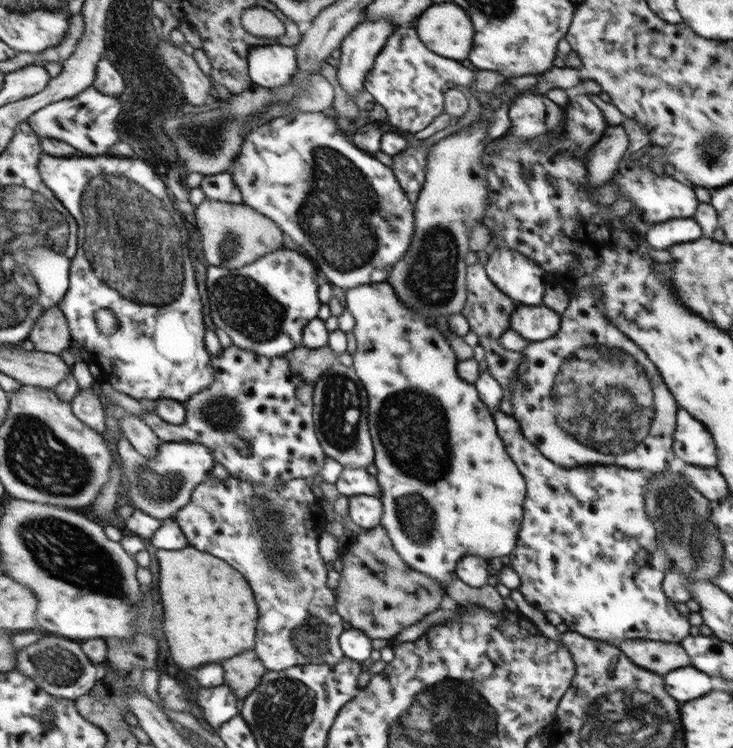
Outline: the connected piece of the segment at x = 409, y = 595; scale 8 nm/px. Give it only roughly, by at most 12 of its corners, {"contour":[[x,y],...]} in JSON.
{"contour":[[382,526],[339,552],[339,616],[391,640],[438,609],[438,582]]}

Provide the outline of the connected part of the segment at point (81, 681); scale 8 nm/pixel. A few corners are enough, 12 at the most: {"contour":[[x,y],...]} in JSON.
{"contour":[[67,637],[18,652],[14,670],[53,697],[78,702],[102,669]]}

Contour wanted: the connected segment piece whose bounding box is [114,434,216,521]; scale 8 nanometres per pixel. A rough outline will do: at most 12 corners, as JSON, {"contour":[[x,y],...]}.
{"contour":[[123,434],[114,448],[128,504],[172,519],[216,464],[211,450],[160,441],[154,457]]}

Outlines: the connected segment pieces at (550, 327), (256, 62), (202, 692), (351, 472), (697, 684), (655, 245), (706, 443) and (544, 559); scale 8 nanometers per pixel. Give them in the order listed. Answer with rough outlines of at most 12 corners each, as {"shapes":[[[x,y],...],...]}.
{"shapes":[[[519,305],[509,327],[523,340],[543,341],[560,328],[545,305]],[[294,47],[250,52],[251,82],[286,85],[298,68]],[[199,688],[195,704],[217,732],[238,715],[231,688]],[[344,468],[334,483],[339,495],[379,497],[372,470]],[[691,665],[670,670],[663,686],[675,702],[711,691],[711,677]],[[691,218],[651,225],[645,242],[663,250],[701,237]],[[676,412],[674,456],[691,466],[717,465],[709,431]],[[561,467],[527,478],[516,588],[616,647],[679,643],[642,470]]]}

